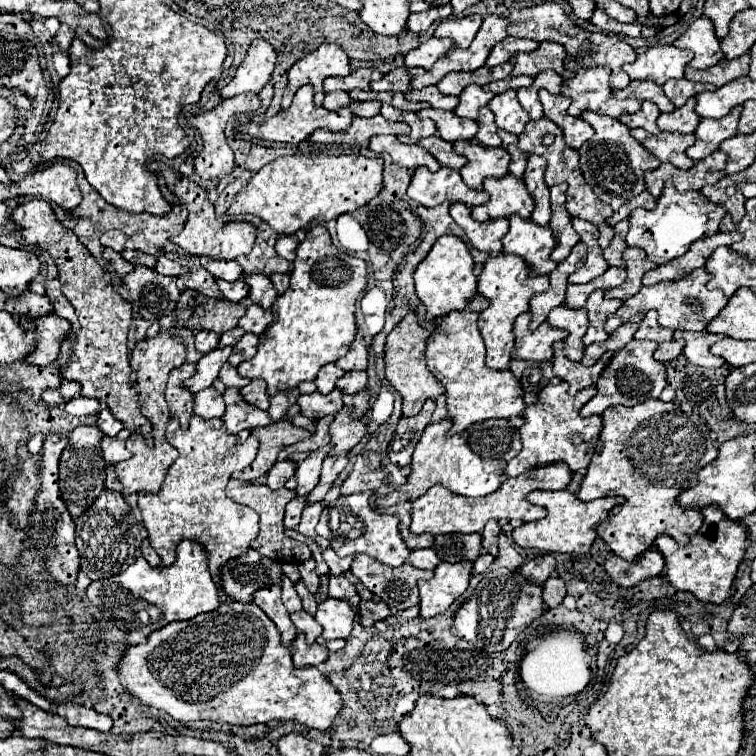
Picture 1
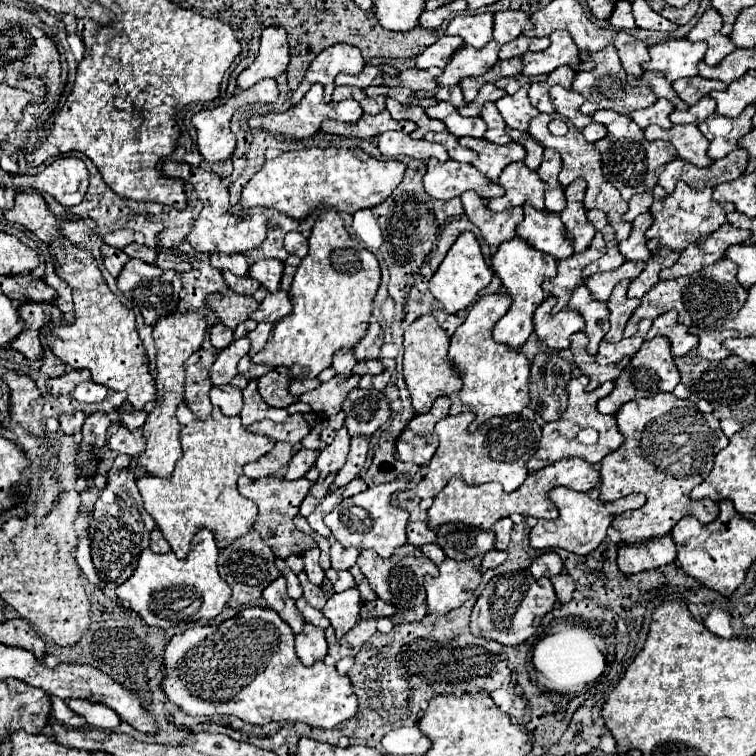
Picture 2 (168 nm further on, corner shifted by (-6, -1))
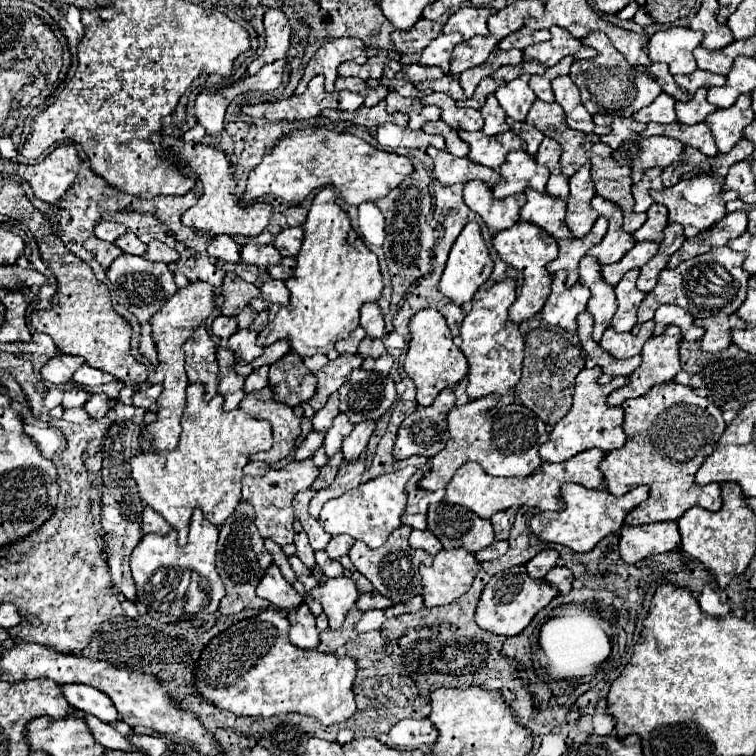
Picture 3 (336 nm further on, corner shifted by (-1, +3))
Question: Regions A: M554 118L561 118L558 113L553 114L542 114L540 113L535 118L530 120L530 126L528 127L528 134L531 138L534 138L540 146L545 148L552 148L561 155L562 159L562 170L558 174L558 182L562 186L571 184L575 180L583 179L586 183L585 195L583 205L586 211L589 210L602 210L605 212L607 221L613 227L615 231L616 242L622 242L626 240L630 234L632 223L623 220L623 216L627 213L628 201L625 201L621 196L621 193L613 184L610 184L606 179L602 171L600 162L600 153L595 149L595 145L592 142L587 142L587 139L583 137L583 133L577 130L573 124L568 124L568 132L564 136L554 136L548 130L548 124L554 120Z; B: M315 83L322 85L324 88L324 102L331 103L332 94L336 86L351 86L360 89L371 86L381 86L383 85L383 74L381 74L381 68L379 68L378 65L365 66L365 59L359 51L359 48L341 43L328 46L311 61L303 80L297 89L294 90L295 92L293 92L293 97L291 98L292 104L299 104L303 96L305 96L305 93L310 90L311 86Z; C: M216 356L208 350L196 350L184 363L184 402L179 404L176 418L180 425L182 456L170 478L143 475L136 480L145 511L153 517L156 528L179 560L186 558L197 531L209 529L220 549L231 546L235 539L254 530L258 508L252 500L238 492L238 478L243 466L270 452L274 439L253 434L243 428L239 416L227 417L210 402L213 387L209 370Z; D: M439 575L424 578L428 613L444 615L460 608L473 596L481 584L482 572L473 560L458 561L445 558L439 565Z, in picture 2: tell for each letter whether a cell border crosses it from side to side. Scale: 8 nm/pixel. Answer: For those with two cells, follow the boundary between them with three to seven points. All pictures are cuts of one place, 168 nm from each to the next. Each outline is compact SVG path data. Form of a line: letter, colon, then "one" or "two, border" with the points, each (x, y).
A: one
B: two, border (365, 66), (355, 74), (341, 72), (334, 79), (333, 82), (336, 85)
C: two, border (184, 402), (201, 420), (214, 407)
D: one

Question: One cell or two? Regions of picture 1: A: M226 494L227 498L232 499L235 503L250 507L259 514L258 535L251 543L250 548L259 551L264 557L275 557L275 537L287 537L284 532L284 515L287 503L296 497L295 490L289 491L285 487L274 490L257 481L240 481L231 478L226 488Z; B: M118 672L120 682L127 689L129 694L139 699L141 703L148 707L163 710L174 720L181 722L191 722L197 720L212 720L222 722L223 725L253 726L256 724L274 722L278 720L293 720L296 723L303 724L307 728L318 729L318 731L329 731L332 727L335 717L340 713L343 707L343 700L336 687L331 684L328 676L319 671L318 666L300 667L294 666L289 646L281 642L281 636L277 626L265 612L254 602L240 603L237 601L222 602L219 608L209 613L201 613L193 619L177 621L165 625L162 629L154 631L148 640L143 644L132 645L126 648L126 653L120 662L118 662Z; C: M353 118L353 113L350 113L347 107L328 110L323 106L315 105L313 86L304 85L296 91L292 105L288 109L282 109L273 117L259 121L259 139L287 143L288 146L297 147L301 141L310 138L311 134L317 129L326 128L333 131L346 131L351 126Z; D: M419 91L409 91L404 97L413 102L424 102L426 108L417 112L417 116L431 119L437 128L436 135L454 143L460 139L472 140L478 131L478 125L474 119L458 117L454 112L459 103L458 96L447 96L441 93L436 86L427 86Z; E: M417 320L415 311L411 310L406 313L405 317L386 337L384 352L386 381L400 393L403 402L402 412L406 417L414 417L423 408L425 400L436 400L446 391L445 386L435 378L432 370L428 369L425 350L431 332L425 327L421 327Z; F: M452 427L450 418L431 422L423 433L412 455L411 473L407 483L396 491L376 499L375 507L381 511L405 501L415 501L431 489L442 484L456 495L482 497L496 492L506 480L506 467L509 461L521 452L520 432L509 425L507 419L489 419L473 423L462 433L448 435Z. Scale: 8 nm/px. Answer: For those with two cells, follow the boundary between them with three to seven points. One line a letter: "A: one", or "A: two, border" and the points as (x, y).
A: one
B: one
C: one
D: two, border (427, 106), (430, 105), (453, 111)
E: one
F: one

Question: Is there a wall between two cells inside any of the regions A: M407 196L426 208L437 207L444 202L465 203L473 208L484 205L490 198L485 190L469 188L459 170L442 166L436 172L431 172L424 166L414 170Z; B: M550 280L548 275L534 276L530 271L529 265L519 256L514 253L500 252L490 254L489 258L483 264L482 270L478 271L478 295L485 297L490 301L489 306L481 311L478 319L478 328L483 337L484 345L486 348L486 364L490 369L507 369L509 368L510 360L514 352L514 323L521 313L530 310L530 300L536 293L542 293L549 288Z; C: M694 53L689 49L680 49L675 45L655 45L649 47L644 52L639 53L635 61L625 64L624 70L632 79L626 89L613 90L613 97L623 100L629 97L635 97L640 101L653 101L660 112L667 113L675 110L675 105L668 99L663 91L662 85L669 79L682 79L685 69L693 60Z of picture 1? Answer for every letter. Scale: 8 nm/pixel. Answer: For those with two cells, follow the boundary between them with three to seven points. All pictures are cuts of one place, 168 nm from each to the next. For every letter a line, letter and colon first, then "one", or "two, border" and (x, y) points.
A: one
B: one
C: two, border (632, 80), (646, 78), (661, 86)

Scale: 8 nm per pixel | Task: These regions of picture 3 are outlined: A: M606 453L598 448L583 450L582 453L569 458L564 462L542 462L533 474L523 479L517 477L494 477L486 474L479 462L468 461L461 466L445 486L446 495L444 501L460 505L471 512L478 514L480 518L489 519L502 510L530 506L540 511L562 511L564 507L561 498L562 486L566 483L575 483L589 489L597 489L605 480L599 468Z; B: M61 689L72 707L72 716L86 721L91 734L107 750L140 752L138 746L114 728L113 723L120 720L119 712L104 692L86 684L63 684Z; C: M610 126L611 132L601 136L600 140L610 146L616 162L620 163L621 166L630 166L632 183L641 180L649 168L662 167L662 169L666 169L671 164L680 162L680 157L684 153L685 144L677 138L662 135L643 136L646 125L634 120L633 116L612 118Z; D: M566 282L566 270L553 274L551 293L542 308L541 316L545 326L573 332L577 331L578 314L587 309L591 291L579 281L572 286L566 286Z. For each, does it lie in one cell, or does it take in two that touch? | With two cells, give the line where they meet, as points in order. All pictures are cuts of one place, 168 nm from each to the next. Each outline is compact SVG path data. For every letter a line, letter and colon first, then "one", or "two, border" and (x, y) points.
A: one
B: two, border (72, 710), (79, 709), (112, 724)
C: one
D: one

